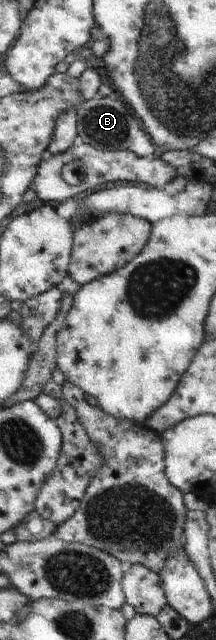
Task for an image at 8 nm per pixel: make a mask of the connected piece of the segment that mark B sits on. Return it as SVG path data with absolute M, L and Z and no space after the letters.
M117 95L86 101L75 114L77 117L78 142L83 142L90 147L102 151L129 151L139 158L153 160L159 155L159 150L143 131L141 122L135 112L127 106Z

